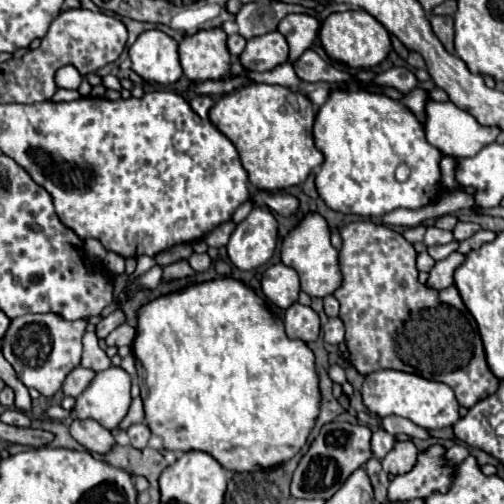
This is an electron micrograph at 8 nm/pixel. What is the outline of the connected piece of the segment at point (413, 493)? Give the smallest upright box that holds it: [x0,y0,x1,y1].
[388,445,454,501]

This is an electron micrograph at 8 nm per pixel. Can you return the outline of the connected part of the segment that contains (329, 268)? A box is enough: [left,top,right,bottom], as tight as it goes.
[282,213,340,297]

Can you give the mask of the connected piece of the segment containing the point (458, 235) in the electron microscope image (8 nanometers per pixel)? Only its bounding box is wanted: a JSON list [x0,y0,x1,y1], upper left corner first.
[452,221,480,241]

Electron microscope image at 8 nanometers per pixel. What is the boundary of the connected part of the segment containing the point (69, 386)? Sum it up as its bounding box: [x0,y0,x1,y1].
[62,367,94,397]

